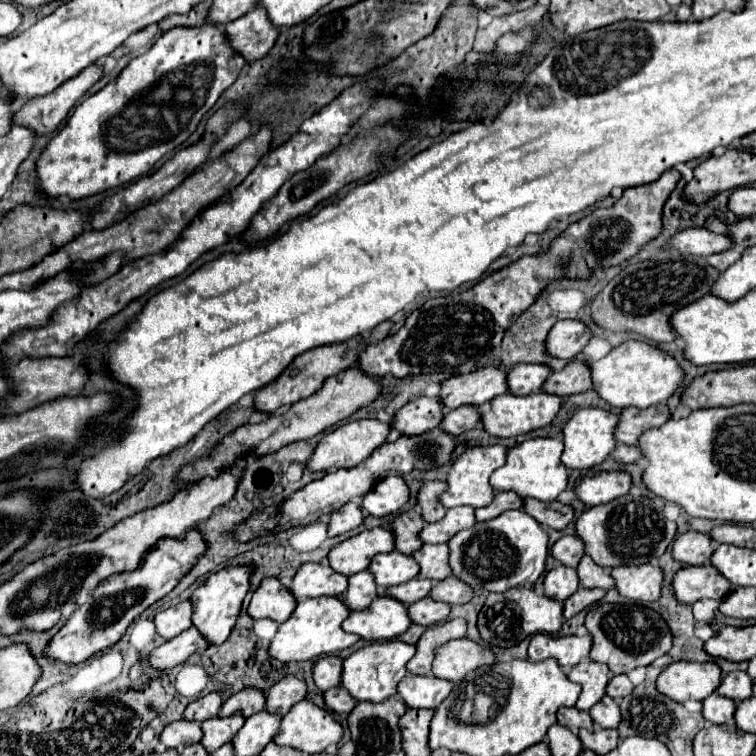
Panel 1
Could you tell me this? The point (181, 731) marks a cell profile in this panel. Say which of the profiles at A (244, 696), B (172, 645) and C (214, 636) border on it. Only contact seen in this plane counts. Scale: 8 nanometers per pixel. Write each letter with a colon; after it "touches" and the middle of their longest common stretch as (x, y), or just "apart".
A: apart
B: apart
C: apart

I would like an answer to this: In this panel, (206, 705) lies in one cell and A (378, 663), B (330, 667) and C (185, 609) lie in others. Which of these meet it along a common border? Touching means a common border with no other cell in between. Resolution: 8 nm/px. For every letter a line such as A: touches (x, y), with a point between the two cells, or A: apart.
A: apart
B: apart
C: apart

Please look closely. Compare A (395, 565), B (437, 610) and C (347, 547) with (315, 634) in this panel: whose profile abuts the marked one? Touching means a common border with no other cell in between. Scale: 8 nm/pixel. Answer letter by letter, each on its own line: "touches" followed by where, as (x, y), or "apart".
A: apart
B: apart
C: apart

